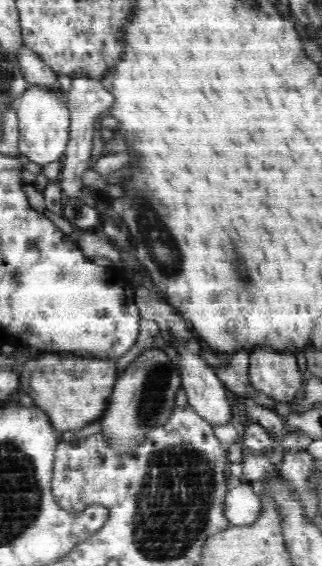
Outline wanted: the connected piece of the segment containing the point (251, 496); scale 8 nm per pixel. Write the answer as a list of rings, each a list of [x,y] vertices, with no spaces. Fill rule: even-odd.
[[[242,484],[227,489],[223,514],[230,525],[251,524],[261,512],[261,497],[257,486]]]

